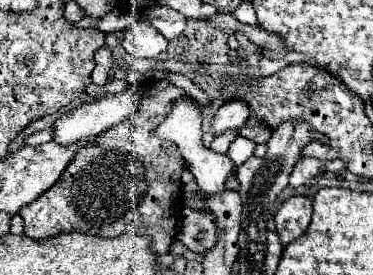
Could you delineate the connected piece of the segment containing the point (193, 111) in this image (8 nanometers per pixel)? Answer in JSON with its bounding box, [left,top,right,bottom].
[157,98,231,194]

